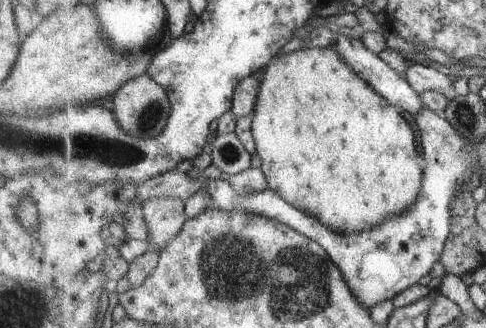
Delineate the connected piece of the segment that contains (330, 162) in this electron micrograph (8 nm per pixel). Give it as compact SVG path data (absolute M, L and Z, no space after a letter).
M301 48L295 52L271 59L270 65L260 74L261 84L259 101L253 115L252 133L255 136L257 154L261 158L261 168L268 180L270 190L287 199L298 209L308 212L318 218L329 230L339 234L356 234L381 226L389 219L402 215L415 205L423 187L422 167L418 163L418 149L416 149L416 135L402 113L392 107L392 104L364 78L343 57L330 48Z

